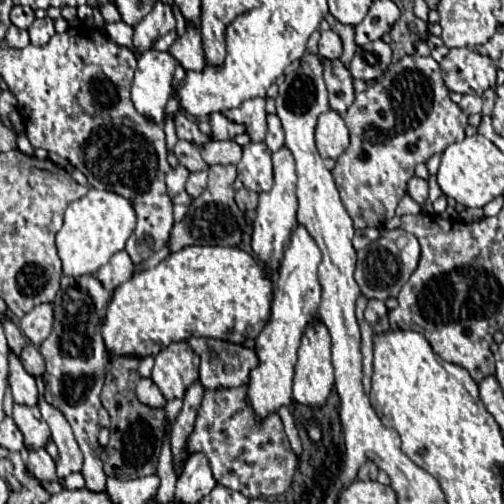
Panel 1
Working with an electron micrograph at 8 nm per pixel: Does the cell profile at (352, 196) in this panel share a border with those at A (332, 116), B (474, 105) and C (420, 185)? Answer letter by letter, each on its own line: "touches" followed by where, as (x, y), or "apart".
A: touches (348, 136)
B: touches (461, 110)
C: touches (407, 183)

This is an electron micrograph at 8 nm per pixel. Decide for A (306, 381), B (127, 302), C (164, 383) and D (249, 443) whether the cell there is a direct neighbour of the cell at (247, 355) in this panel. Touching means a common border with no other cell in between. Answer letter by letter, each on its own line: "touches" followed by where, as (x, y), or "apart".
A: apart
B: touches (215, 338)
C: touches (198, 357)
D: touches (225, 387)

